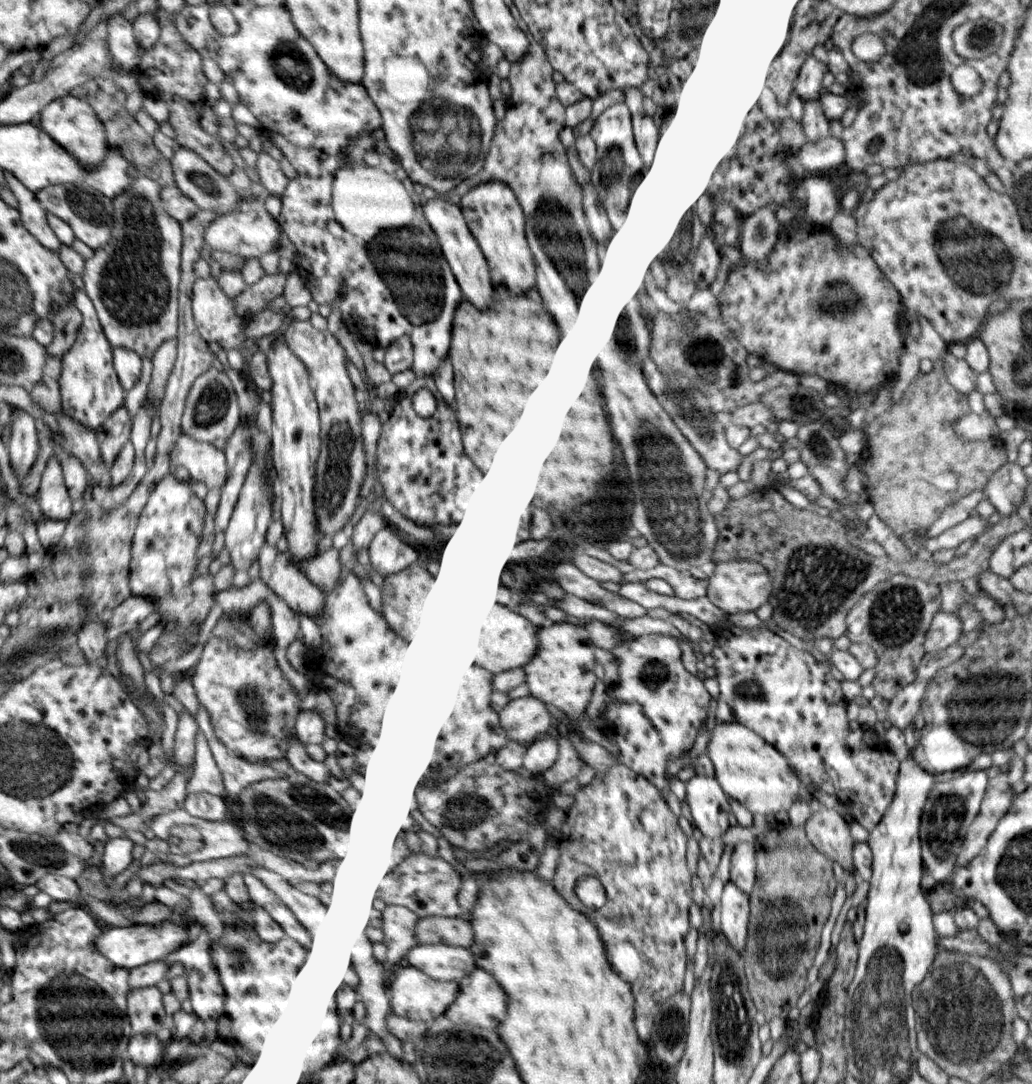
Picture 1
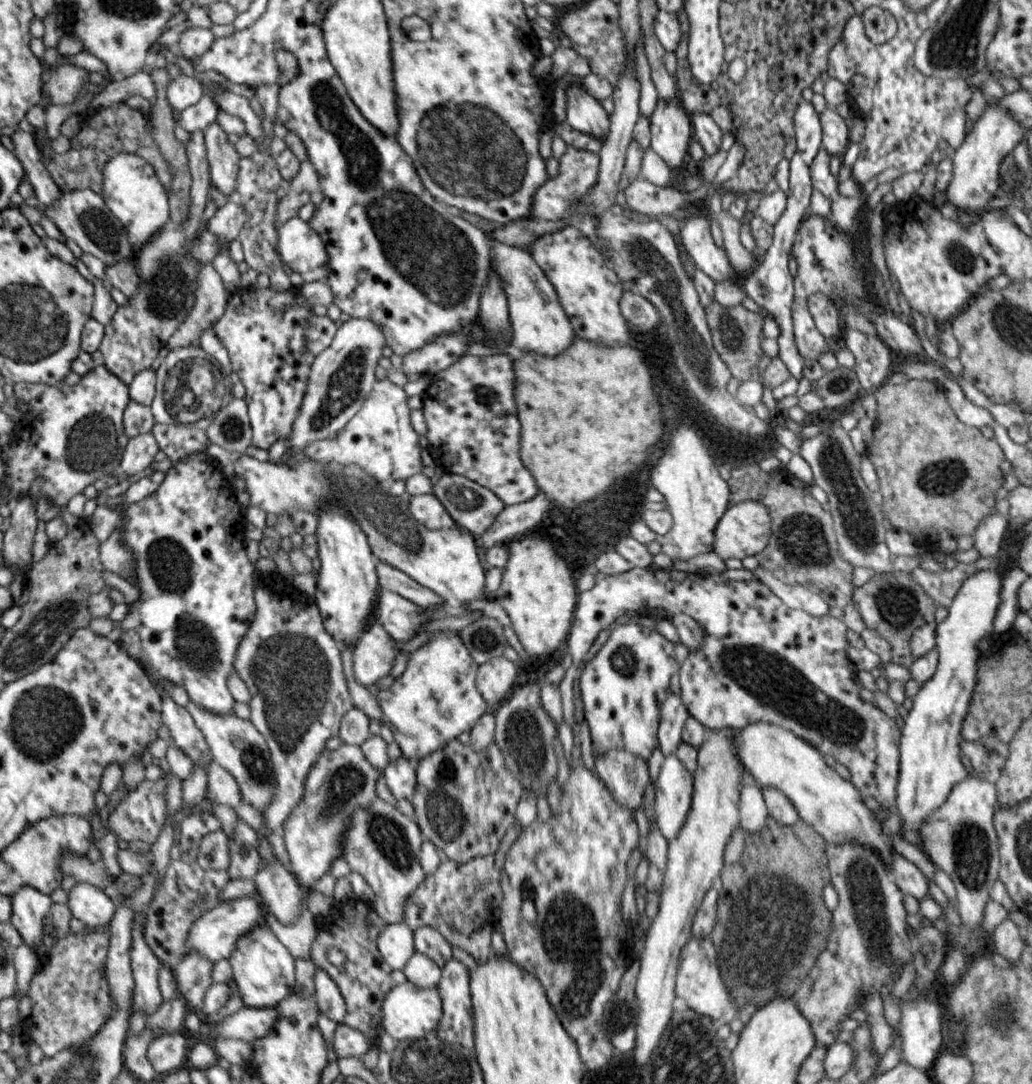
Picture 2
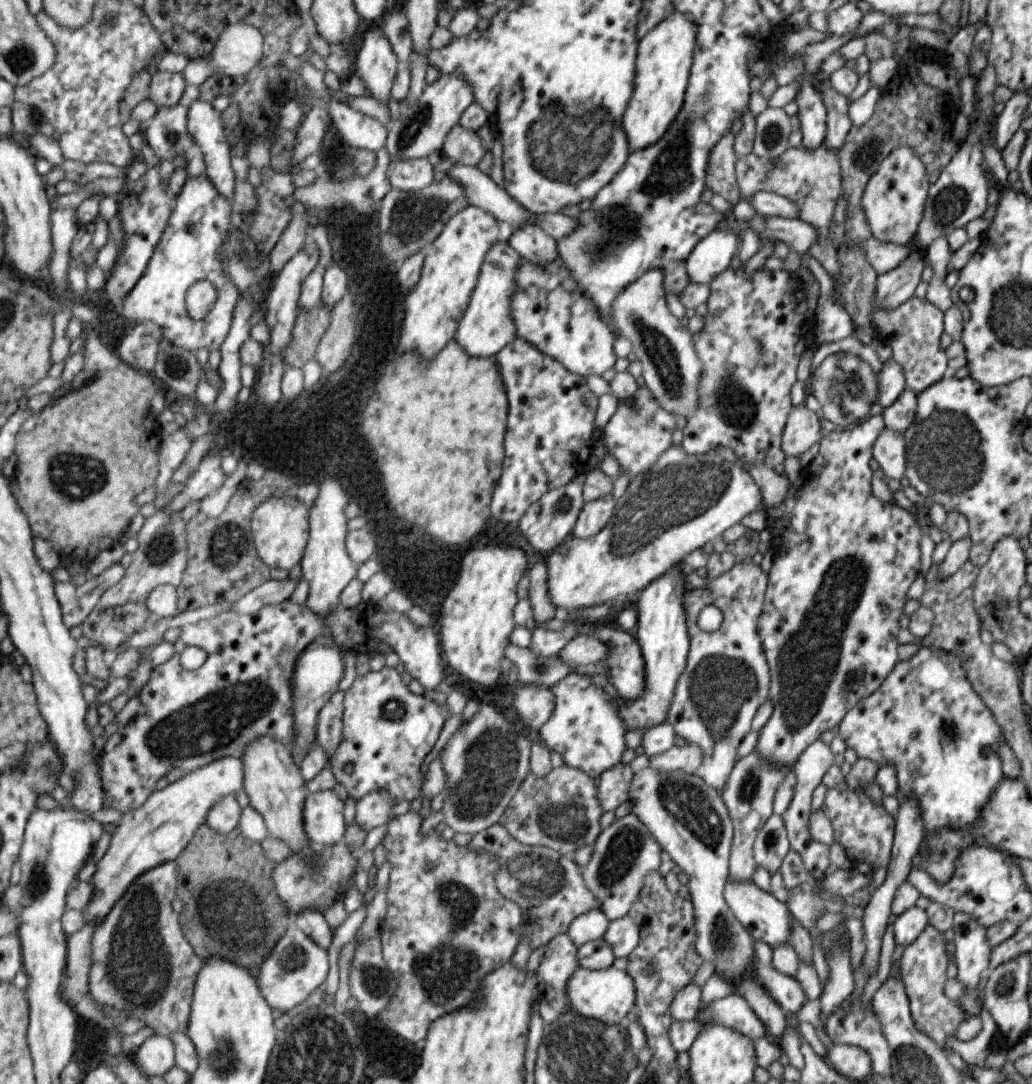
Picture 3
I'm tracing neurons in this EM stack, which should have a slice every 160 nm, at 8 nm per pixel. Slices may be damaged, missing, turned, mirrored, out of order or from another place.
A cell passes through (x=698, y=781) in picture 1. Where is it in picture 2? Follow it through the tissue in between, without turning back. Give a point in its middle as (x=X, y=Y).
(x=673, y=796)

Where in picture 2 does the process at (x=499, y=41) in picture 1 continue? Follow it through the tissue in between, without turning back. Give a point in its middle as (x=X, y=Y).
(x=586, y=114)

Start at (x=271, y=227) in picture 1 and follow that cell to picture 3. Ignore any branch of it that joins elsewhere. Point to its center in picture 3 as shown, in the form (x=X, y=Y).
(x=712, y=254)

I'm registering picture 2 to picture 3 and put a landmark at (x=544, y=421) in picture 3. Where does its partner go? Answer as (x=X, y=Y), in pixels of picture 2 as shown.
(x=488, y=419)

